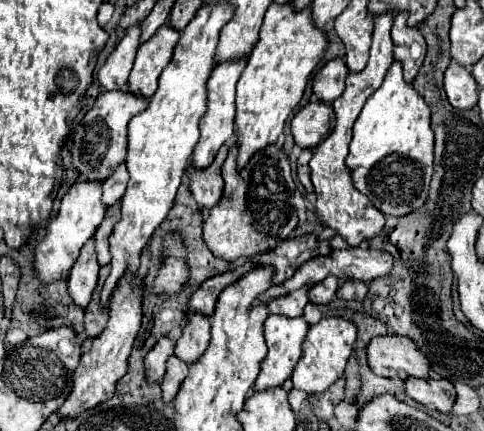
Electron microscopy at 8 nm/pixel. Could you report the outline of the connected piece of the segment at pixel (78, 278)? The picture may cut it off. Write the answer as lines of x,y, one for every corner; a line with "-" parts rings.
90,240
90,244
86,244
82,248
82,254
78,256
78,260
74,262
74,266
68,274
68,294
76,306
80,306
80,308
88,306
92,292
96,288
98,270
100,270
100,266
94,258
94,240

